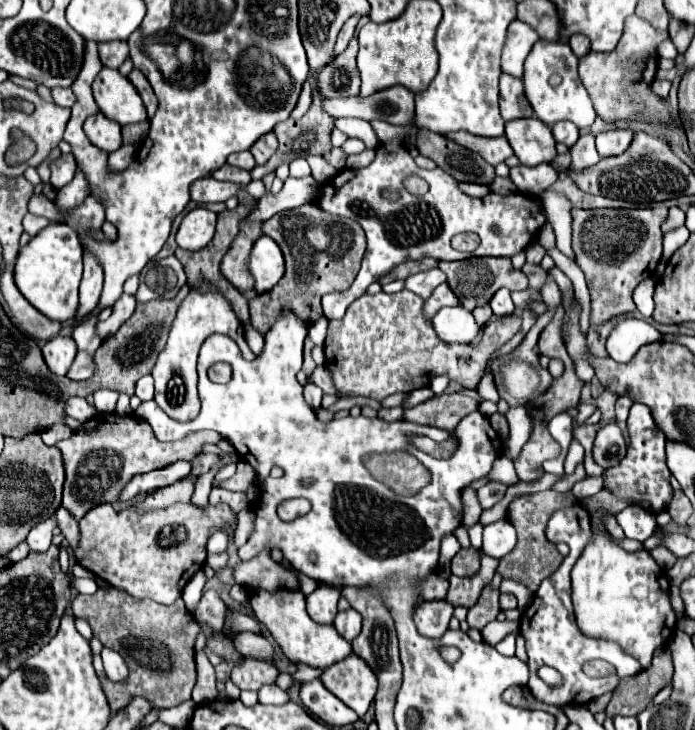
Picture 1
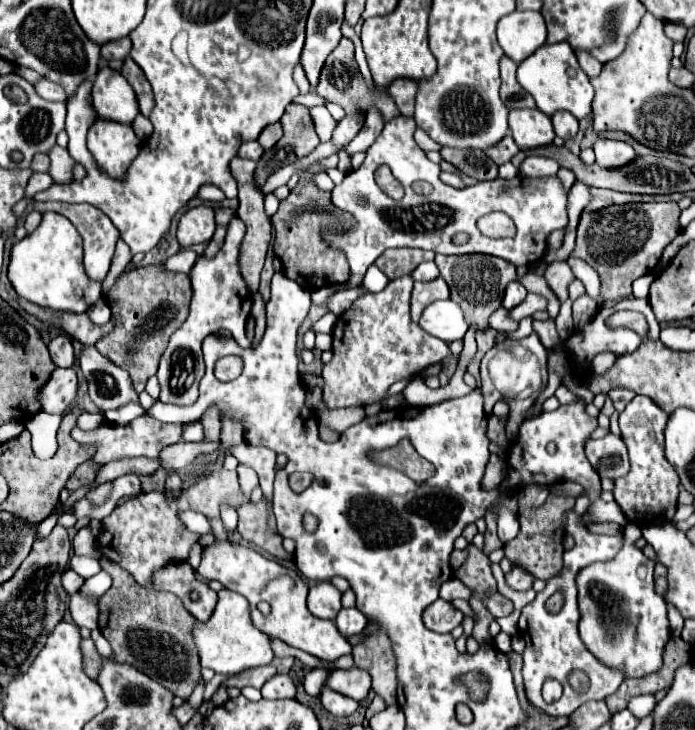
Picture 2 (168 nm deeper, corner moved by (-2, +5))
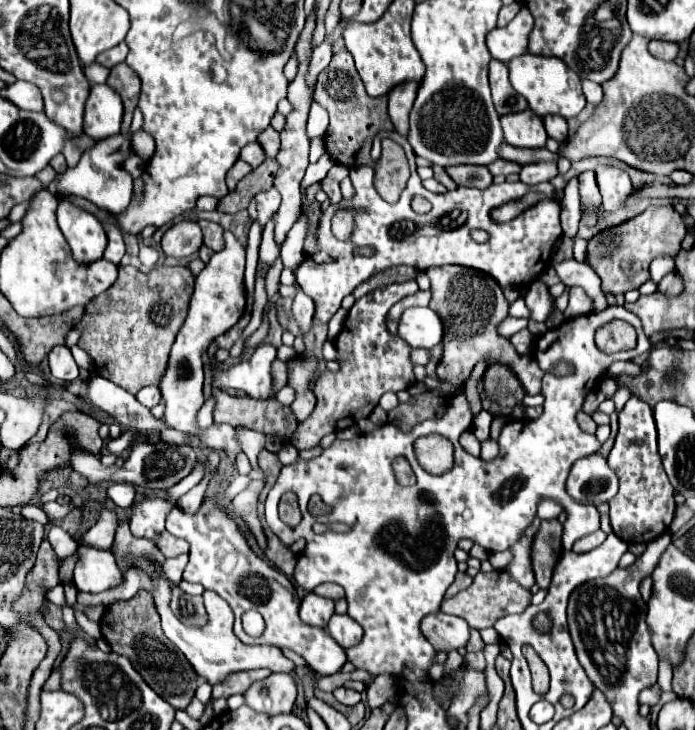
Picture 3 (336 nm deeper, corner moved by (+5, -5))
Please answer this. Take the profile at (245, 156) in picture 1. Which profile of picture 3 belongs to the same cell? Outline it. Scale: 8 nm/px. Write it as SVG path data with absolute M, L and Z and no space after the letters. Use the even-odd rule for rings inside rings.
M255 141L255 143L249 143L249 145L245 145L245 147L241 149L241 159L247 161L247 163L255 169L255 167L259 167L261 161L265 161L265 151L263 151L261 145Z

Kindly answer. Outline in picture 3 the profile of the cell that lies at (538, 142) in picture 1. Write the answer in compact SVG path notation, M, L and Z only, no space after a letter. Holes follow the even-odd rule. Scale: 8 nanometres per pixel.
M531 109L503 115L501 127L505 133L505 141L513 147L527 147L527 149L545 147L547 133L543 127L543 119L535 115Z

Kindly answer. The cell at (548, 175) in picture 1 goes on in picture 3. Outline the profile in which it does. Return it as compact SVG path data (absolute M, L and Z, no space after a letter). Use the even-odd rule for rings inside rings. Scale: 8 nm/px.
M541 161L531 163L521 169L521 181L527 185L537 185L543 181L551 181L557 175L557 161Z

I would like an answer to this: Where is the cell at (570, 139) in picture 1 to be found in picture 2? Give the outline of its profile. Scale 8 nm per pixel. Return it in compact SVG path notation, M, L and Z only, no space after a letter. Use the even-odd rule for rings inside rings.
M560 111L552 115L552 123L554 123L554 131L558 137L562 137L564 141L574 137L578 133L578 119L574 119L568 111Z

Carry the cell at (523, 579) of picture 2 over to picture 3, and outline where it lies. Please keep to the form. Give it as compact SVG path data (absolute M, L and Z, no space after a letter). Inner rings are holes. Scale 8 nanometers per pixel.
M535 517L535 521L531 523L531 527L527 527L527 531L521 537L521 541L517 543L517 547L511 547L513 561L505 569L525 589L531 589L535 583L533 567L531 567L531 545L533 545L533 537L535 537L537 529L539 529L539 519Z

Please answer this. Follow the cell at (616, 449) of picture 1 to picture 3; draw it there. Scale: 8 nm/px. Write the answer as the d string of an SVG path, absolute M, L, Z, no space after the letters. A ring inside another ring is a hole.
M595 453L591 457L579 459L569 473L567 493L585 505L609 503L617 493L617 475L609 469L607 461Z

